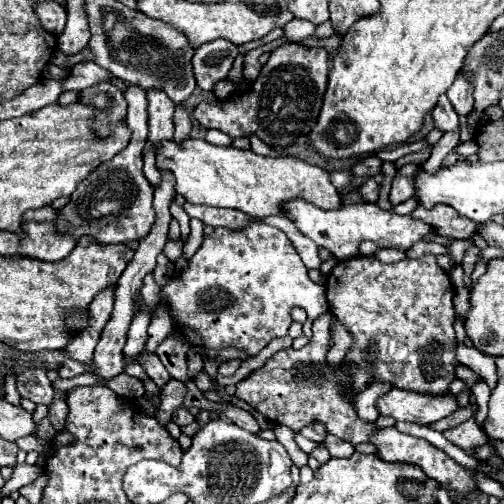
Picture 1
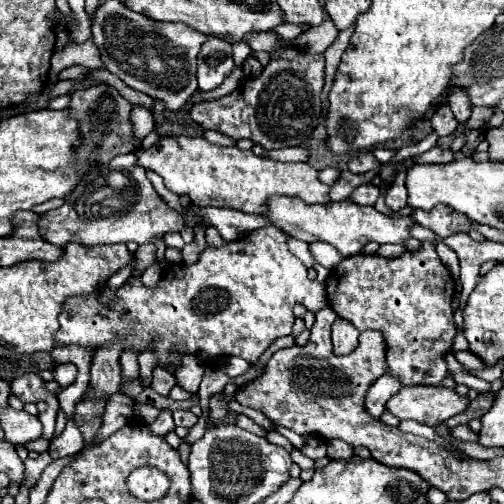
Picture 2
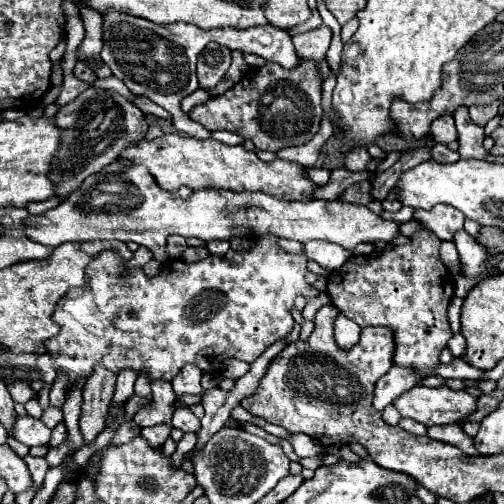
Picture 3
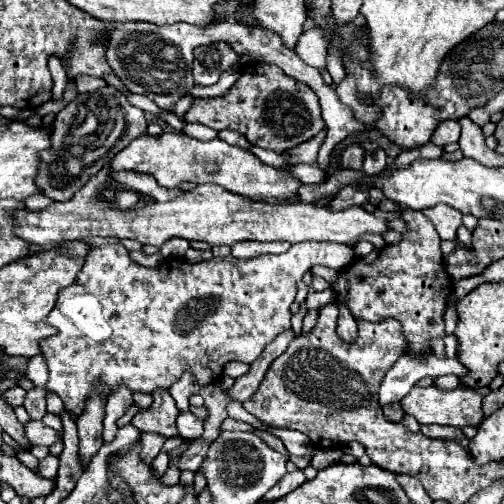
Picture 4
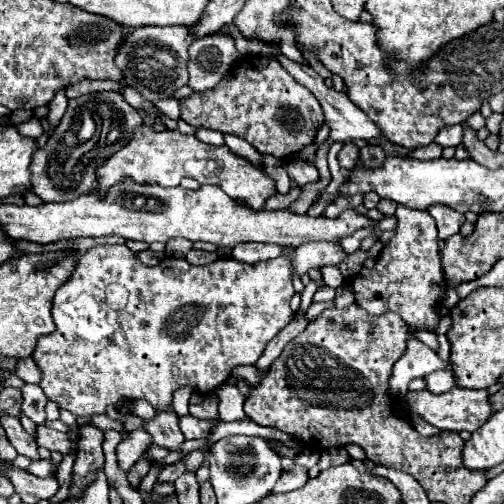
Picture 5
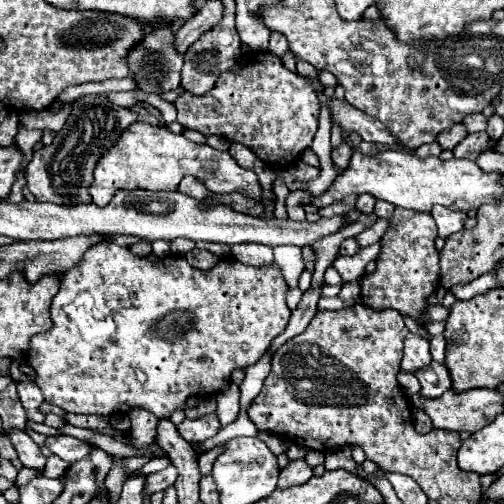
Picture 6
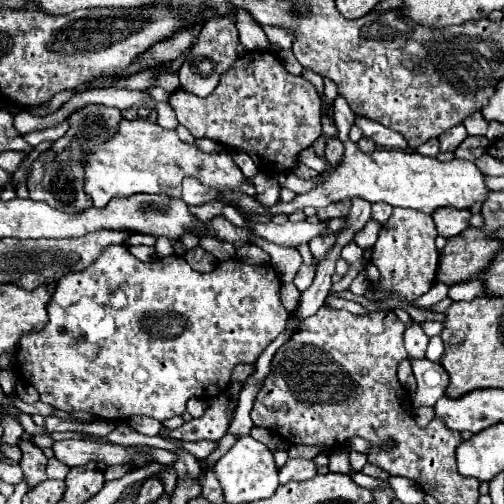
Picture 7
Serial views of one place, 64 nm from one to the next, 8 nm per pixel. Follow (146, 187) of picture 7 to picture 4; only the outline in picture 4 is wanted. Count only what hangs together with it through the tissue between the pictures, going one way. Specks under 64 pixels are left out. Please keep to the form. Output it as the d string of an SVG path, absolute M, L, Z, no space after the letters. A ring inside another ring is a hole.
M164 132L160 136L142 134L140 138L132 140L122 152L118 152L110 160L110 168L112 170L138 170L138 172L152 174L162 188L178 188L178 184L182 184L182 182L218 184L218 186L226 188L228 192L236 192L236 194L248 196L252 200L258 200L258 196L260 196L262 200L268 200L268 202L284 202L284 200L286 202L296 202L298 200L298 188L302 186L302 182L296 180L296 176L292 176L290 166L274 168L274 166L268 166L262 160L258 160L250 150L230 146L230 144L218 140L218 138L208 140L208 142L200 142L200 140L194 140L194 138L190 138L186 134L180 134L180 132Z

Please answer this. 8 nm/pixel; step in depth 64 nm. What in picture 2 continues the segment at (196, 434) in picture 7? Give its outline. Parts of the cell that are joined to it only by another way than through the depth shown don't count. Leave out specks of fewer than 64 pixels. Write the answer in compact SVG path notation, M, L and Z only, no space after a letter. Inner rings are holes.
M174 410L172 416L174 416L174 424L184 426L184 428L192 428L196 424L196 420L198 420L190 410Z

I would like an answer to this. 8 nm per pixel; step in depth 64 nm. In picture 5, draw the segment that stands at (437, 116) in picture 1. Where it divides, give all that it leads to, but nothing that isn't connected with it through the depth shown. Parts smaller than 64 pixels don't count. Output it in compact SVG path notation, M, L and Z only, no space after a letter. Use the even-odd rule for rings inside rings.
M452 124L448 128L442 128L436 134L434 142L440 144L442 148L446 148L446 146L458 146L462 142L462 124Z

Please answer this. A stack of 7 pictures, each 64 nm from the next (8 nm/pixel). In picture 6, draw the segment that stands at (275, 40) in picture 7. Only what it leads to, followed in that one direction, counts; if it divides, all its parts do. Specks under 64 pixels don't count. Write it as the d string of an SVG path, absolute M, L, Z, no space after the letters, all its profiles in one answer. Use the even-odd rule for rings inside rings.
M272 32L268 50L270 50L272 54L276 54L276 56L284 56L284 52L288 50L288 40L286 40L280 32Z

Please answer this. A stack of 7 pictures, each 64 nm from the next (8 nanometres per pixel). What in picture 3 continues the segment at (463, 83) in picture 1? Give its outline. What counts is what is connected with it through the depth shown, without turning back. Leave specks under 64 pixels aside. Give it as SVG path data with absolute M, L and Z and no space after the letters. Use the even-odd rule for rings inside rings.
M468 108L464 110L456 110L454 112L454 120L456 120L456 128L458 128L458 142L460 142L460 156L462 158L476 158L482 160L486 156L486 150L482 148L482 138L486 138L484 128L476 126L470 120Z

